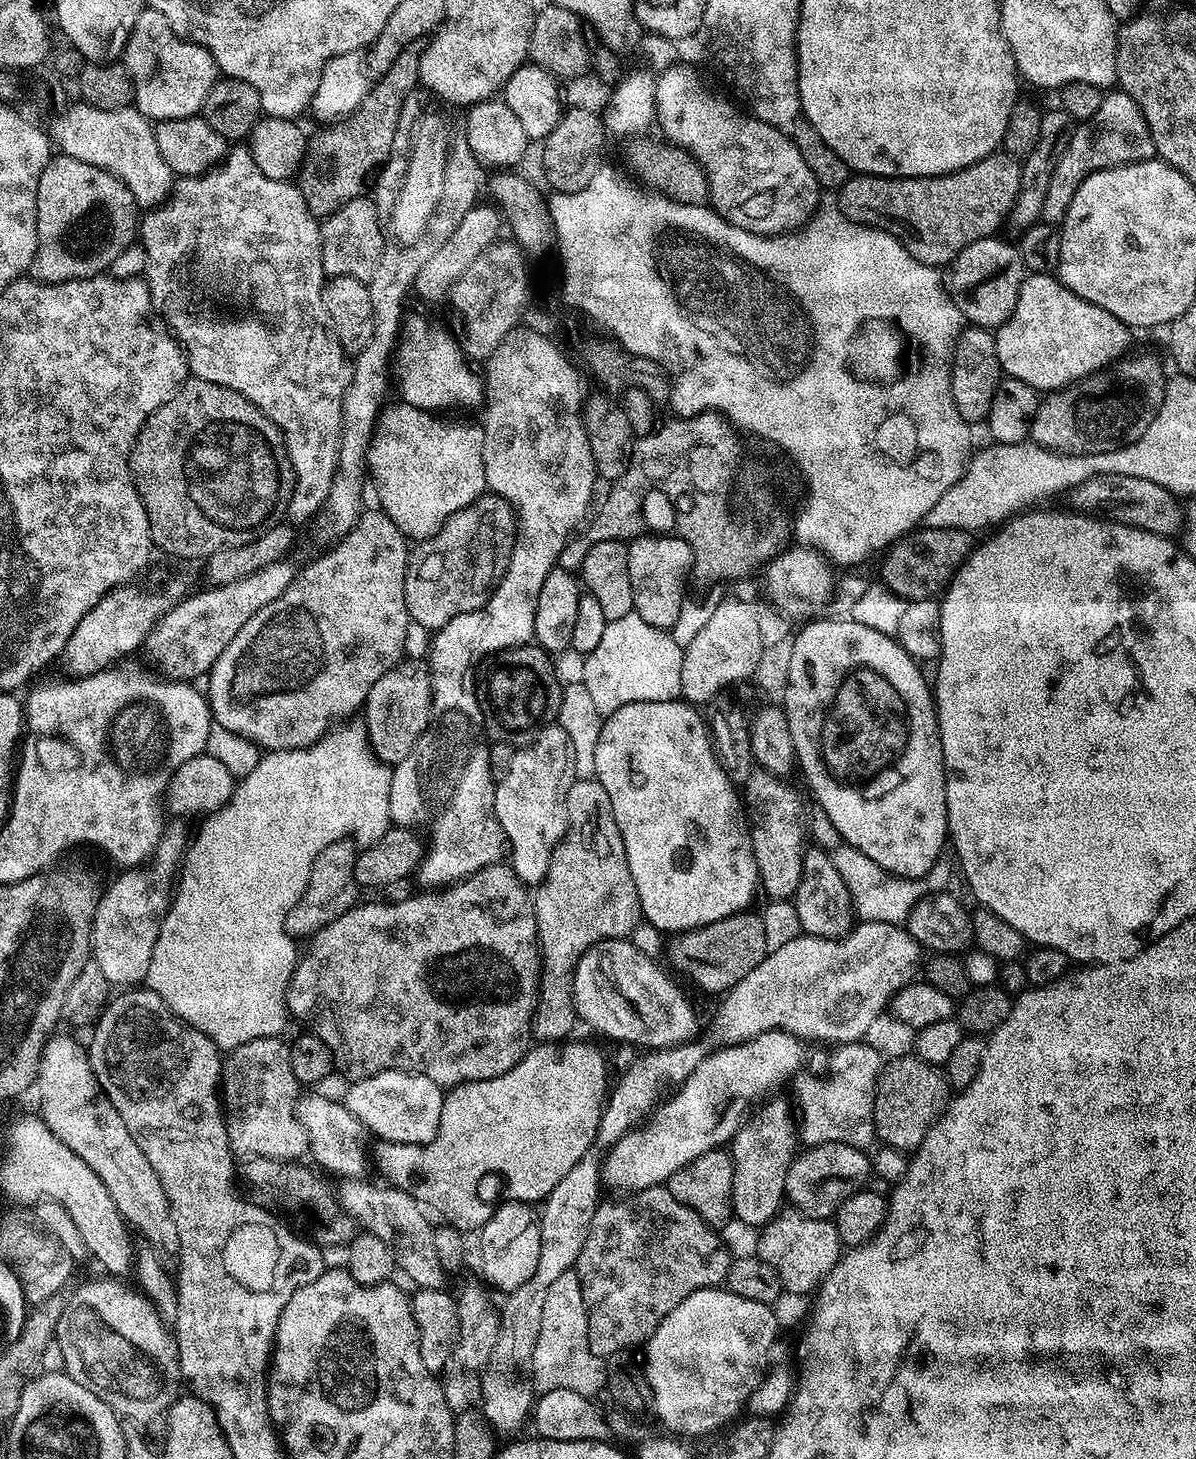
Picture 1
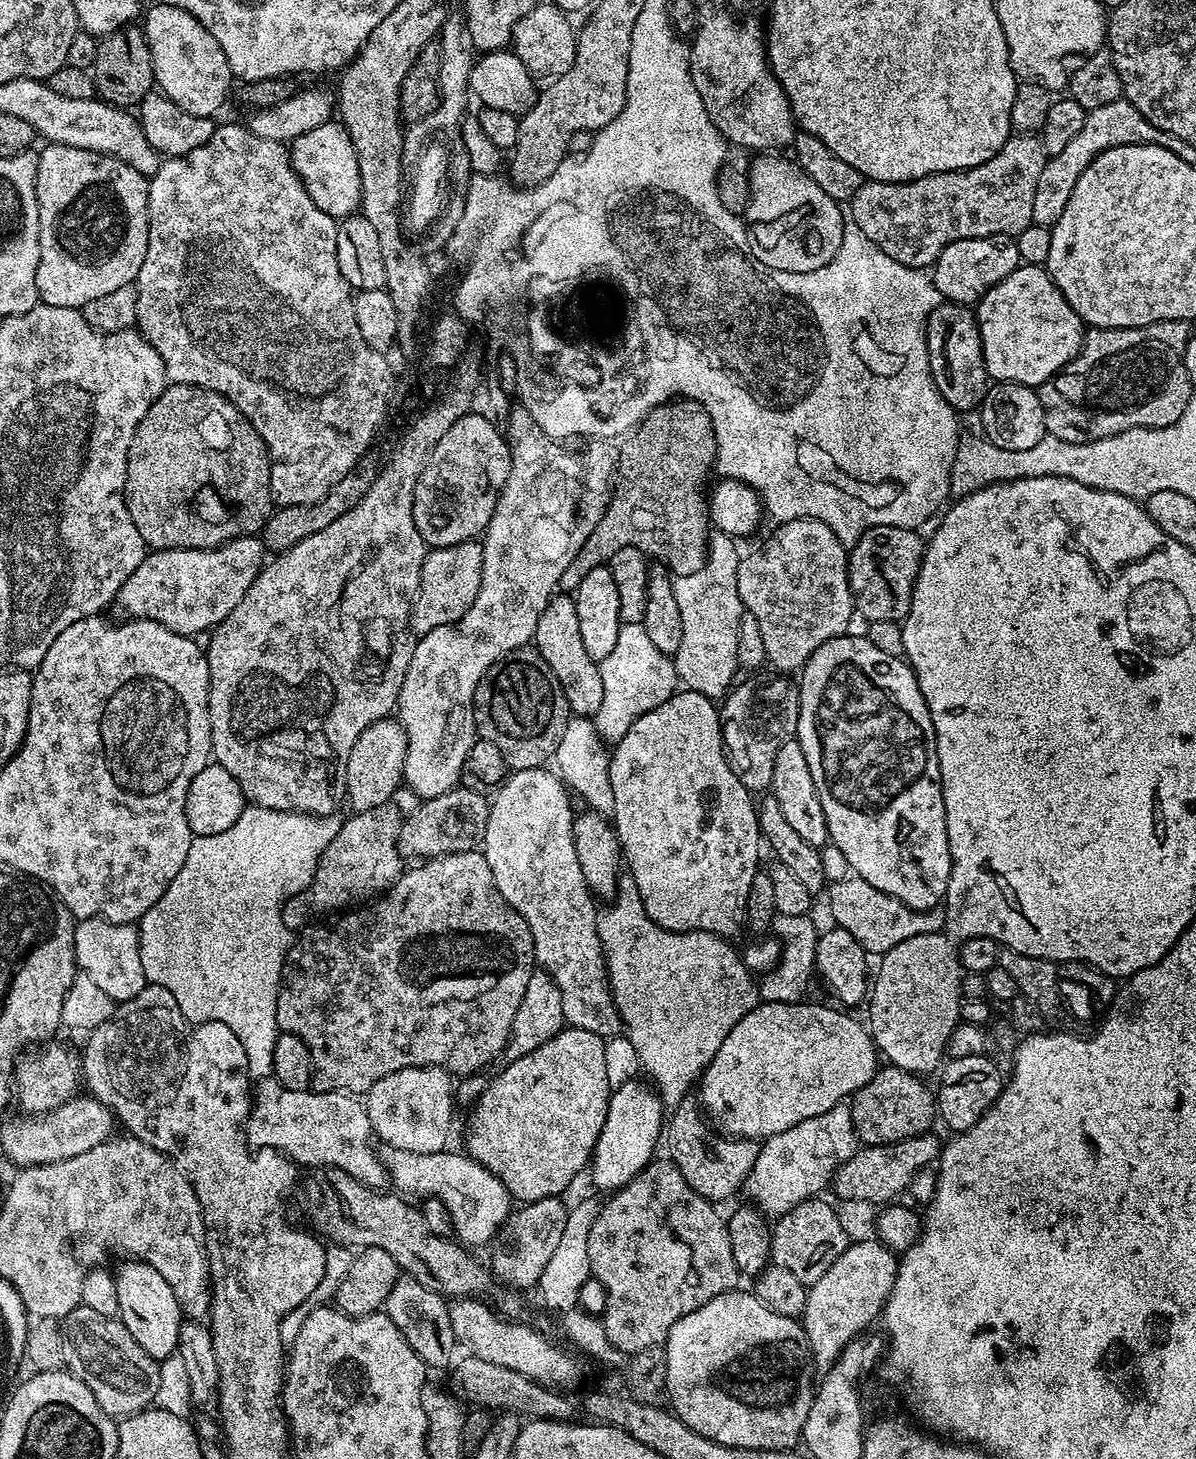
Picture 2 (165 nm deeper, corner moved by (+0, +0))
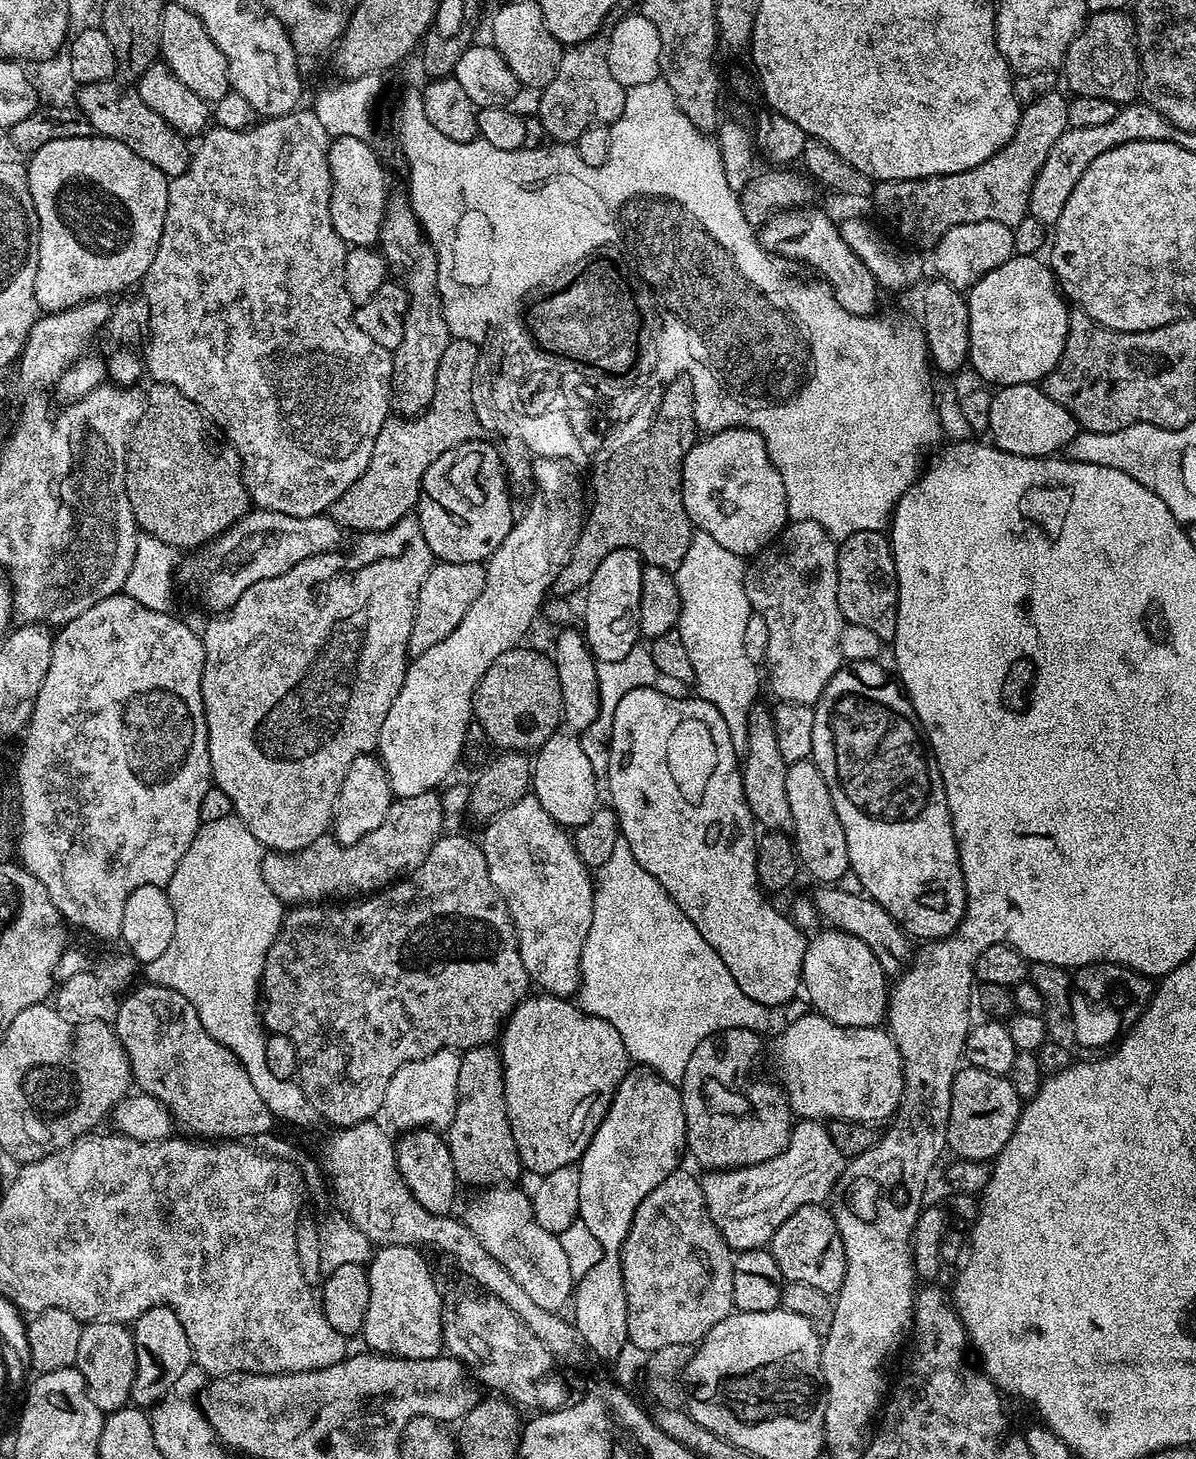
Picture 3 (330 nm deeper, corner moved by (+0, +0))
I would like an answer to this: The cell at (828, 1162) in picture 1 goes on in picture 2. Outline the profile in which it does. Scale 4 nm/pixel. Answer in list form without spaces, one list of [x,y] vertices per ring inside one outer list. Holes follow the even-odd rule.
[[[933,1134],[915,1136],[897,1144],[874,1144],[861,1147],[834,1173],[835,1195],[842,1199],[887,1205],[909,1191],[911,1180],[919,1171],[935,1165],[942,1151],[942,1140]]]

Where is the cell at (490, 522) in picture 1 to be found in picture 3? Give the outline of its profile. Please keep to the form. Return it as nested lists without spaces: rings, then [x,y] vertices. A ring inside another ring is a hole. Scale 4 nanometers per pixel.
[[[443,562],[433,563],[430,574],[426,574],[426,582],[422,582],[422,590],[418,594],[418,606],[414,614],[414,630],[410,630],[410,642],[408,643],[409,657],[421,656],[430,646],[438,646],[462,617],[466,610],[474,606],[474,598],[482,594],[482,586],[486,586],[486,567],[484,564],[474,562]]]

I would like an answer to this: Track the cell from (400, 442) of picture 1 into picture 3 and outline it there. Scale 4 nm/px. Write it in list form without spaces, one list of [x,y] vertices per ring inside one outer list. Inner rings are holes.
[[[473,438],[454,446],[454,450],[446,450],[424,475],[422,508],[437,512],[437,516],[436,520],[420,520],[422,534],[433,557],[445,564],[484,564],[502,546],[502,538],[510,534],[514,523],[501,449],[480,439]]]

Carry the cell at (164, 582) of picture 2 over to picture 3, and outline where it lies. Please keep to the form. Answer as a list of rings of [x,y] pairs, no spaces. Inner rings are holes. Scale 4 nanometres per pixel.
[[[256,508],[245,512],[240,520],[199,549],[188,564],[188,576],[196,583],[201,602],[219,614],[232,608],[254,582],[278,578],[278,574],[286,574],[298,562],[314,558],[314,554],[337,551],[341,547],[340,535],[342,529],[327,514],[298,518]]]

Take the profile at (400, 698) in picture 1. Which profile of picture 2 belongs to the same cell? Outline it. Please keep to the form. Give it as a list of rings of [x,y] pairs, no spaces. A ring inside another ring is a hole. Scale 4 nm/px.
[[[385,718],[379,720],[370,726],[366,726],[366,730],[362,730],[362,734],[358,734],[358,742],[354,742],[354,750],[350,750],[350,762],[346,762],[346,770],[344,771],[346,800],[347,803],[352,803],[350,806],[352,812],[374,810],[374,806],[382,806],[395,797],[396,789],[401,787],[404,779],[404,763],[407,753],[406,730],[400,725],[399,719]]]

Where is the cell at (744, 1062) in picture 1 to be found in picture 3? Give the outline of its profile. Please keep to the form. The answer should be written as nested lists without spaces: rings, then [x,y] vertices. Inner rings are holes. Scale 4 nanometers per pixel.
[[[819,1014],[812,1016],[800,1016],[797,1020],[792,1020],[784,1028],[784,1033],[776,1040],[776,1045],[772,1048],[772,1060],[776,1063],[776,1072],[779,1083],[782,1085],[784,1095],[788,1098],[788,1106],[800,1120],[819,1120],[827,1122],[829,1120],[850,1120],[853,1124],[866,1124],[869,1126],[879,1125],[879,1120],[884,1122],[891,1121],[896,1114],[896,1108],[900,1105],[900,1100],[904,1097],[904,1067],[898,1046],[892,1040],[892,1035],[883,1027],[872,1028],[844,1028],[842,1025],[836,1025],[826,1017]]]

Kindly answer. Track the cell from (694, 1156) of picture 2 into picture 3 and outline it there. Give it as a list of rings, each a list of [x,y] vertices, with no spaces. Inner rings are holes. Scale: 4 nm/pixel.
[[[731,1028],[710,1034],[710,1038],[702,1038],[694,1054],[690,1054],[684,1081],[678,1089],[682,1110],[685,1111],[686,1152],[701,1164],[701,1169],[727,1170],[770,1162],[770,1158],[778,1158],[778,1154],[782,1154],[790,1142],[794,1113],[788,1106],[783,1087],[776,1082],[771,1084],[768,1080],[751,1080],[752,1067],[759,1062],[760,1051],[764,1048],[760,1040],[763,1040],[761,1033],[745,1028]]]

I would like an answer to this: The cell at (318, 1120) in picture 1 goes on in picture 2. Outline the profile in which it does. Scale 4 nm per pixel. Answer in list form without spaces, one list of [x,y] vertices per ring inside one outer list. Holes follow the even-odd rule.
[[[384,1146],[379,1149],[378,1155],[388,1169],[391,1187],[397,1193],[440,1200],[446,1210],[450,1210],[452,1231],[459,1243],[465,1246],[488,1244],[495,1238],[496,1231],[500,1232],[510,1219],[514,1208],[512,1195],[506,1186],[502,1186],[500,1179],[490,1174],[490,1170],[486,1170],[478,1161],[463,1151],[452,1151],[414,1154],[410,1150]]]

